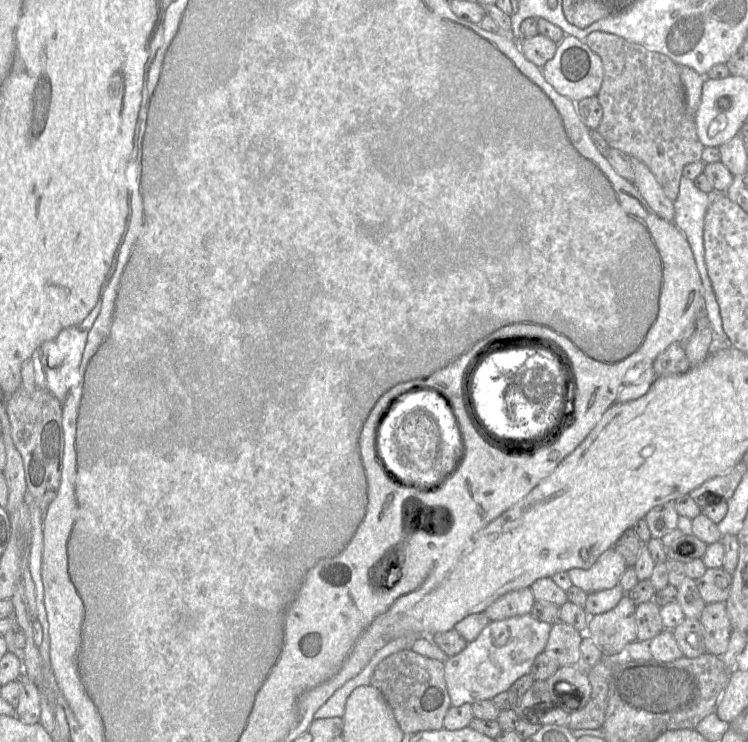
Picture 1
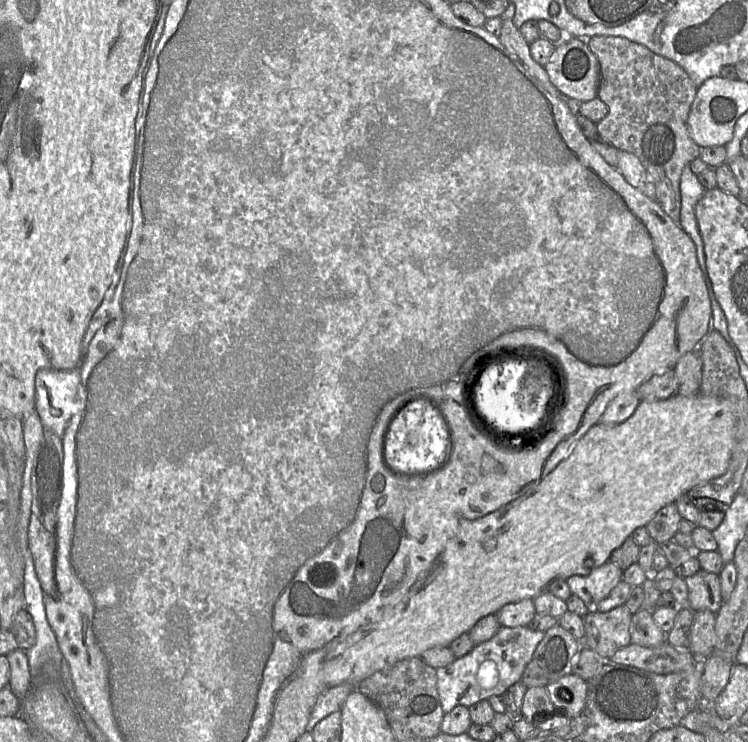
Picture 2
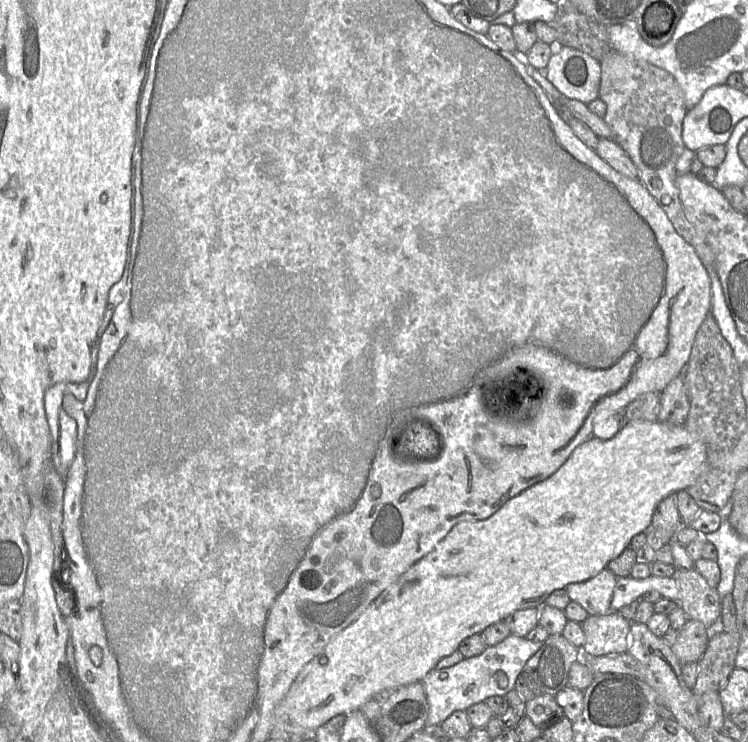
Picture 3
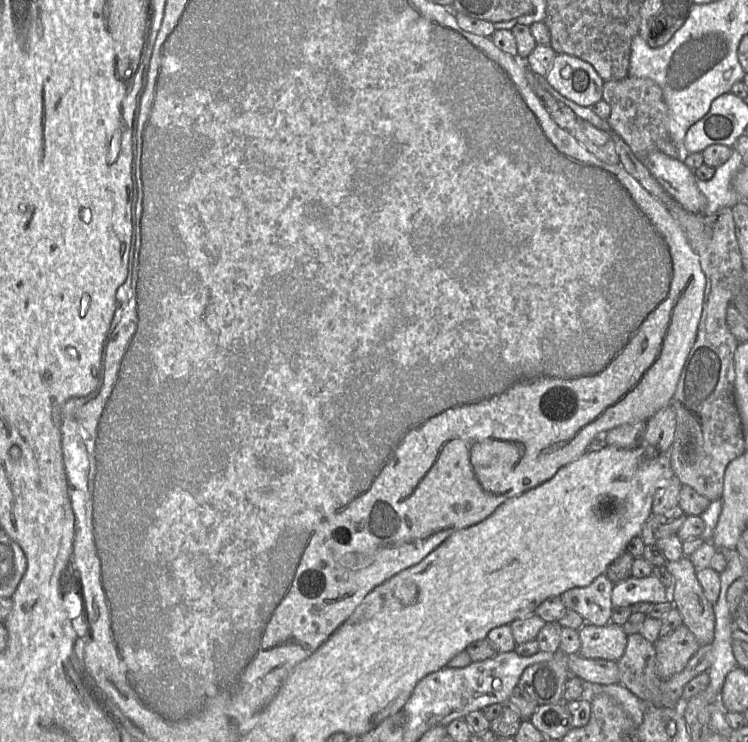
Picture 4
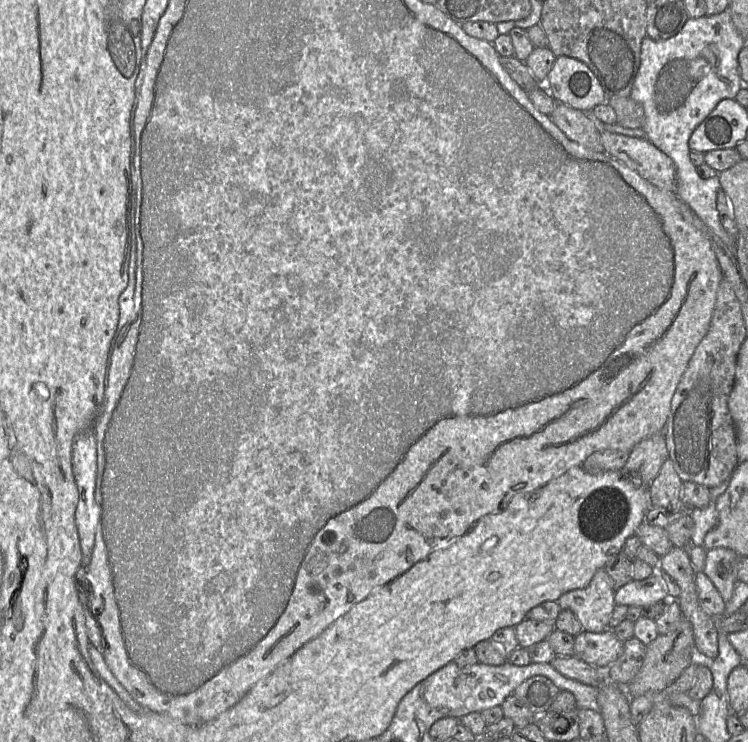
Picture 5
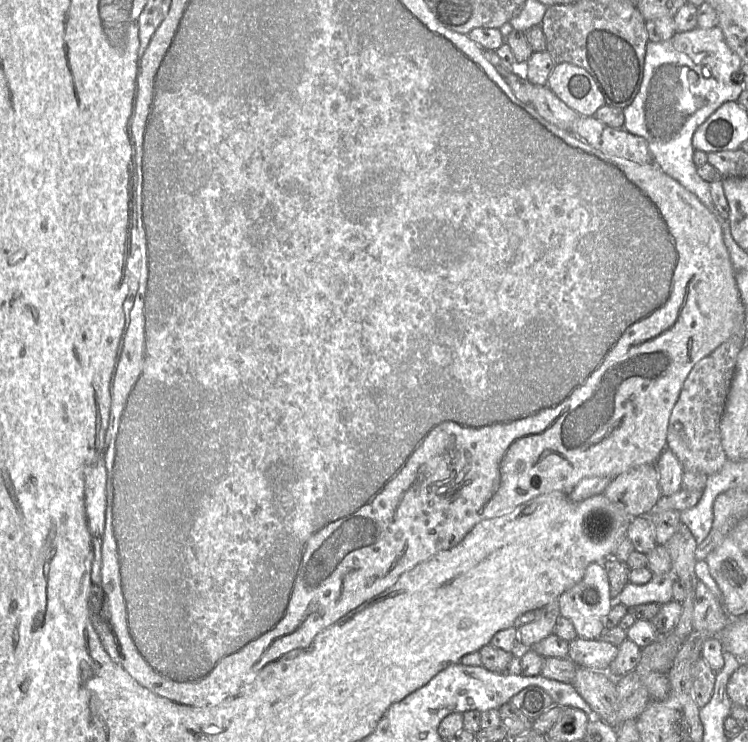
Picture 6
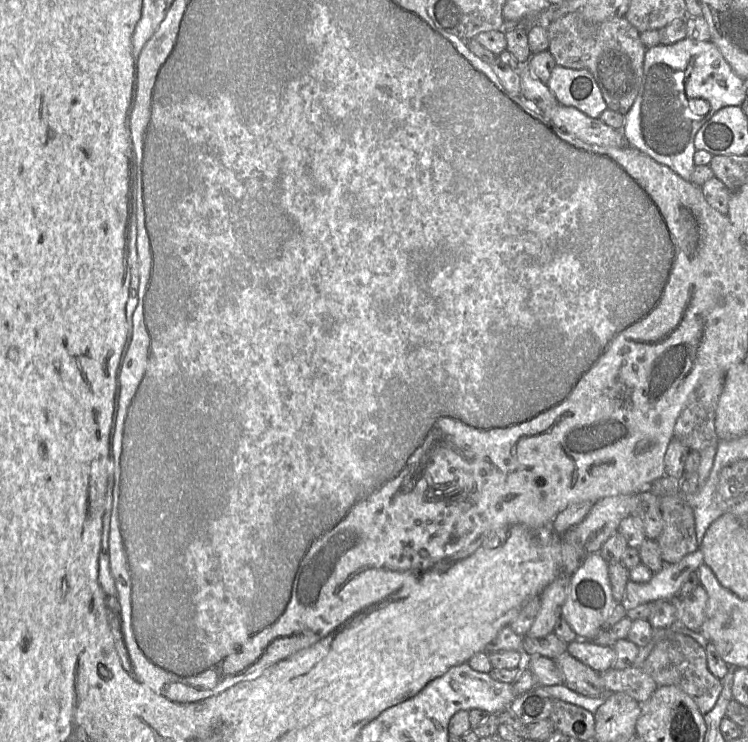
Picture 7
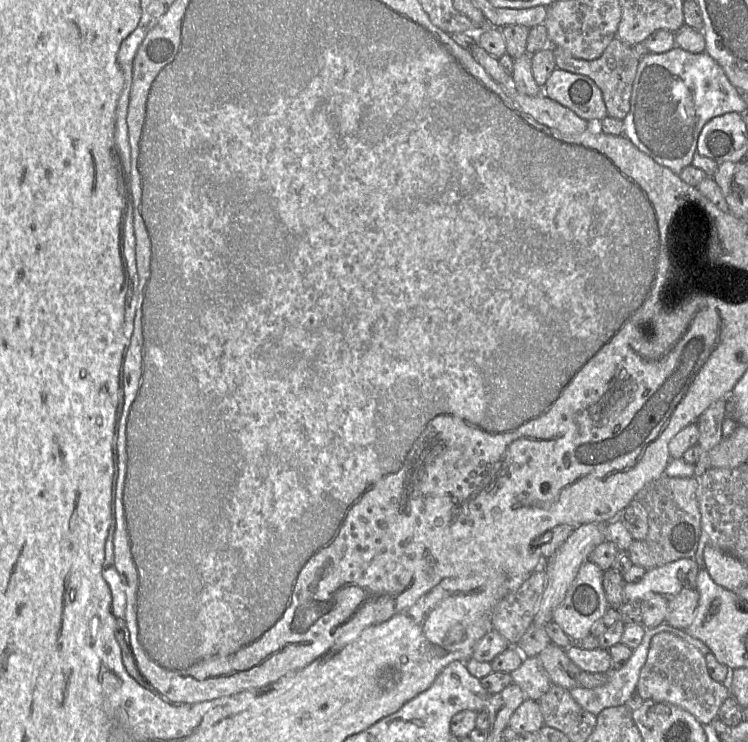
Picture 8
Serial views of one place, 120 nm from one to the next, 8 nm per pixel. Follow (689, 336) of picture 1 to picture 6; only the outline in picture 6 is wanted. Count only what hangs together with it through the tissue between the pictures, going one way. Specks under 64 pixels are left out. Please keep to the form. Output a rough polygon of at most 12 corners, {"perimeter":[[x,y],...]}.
{"perimeter":[[656,465],[618,475],[603,494],[630,517],[662,496]]}

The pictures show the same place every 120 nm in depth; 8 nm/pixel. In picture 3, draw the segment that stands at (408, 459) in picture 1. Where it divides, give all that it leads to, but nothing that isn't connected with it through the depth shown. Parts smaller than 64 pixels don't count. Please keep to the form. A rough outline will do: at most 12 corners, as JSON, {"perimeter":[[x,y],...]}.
{"perimeter":[[422,421],[410,422],[394,448],[435,457],[439,435]]}

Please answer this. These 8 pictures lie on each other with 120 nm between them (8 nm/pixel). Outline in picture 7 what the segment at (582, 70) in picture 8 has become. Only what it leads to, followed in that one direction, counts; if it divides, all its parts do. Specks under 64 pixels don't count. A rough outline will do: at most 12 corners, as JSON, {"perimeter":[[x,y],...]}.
{"perimeter":[[577,11],[549,23],[558,66],[588,70],[625,115],[647,48],[624,16],[582,36]]}

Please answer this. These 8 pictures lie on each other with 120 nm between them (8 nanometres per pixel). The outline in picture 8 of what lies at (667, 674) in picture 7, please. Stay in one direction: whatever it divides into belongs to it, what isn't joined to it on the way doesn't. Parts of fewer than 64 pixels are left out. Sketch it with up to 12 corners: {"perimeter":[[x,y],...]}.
{"perimeter":[[673,633],[651,640],[635,697],[702,725],[730,696]]}

